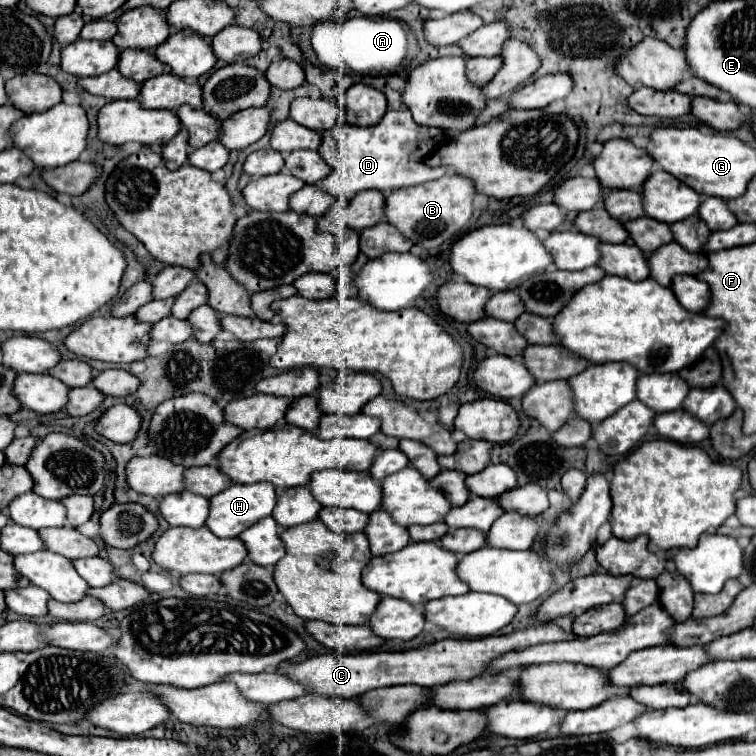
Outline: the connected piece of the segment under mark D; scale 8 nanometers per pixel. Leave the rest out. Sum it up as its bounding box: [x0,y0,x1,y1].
[313,109,451,197]

